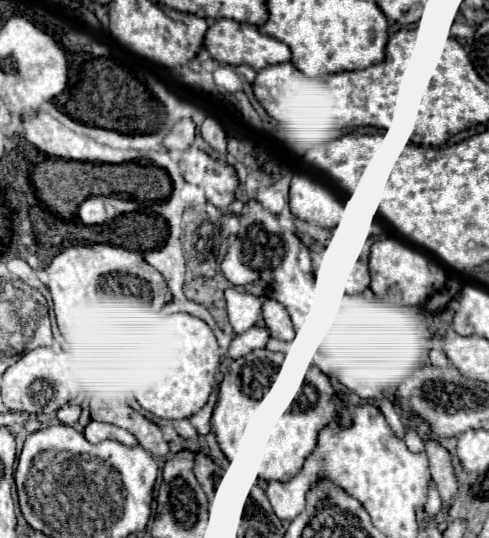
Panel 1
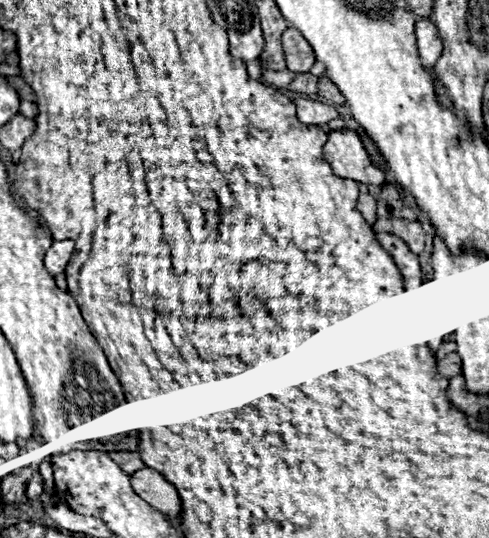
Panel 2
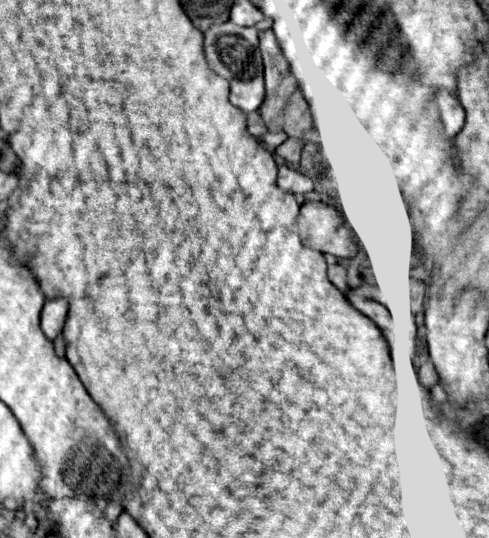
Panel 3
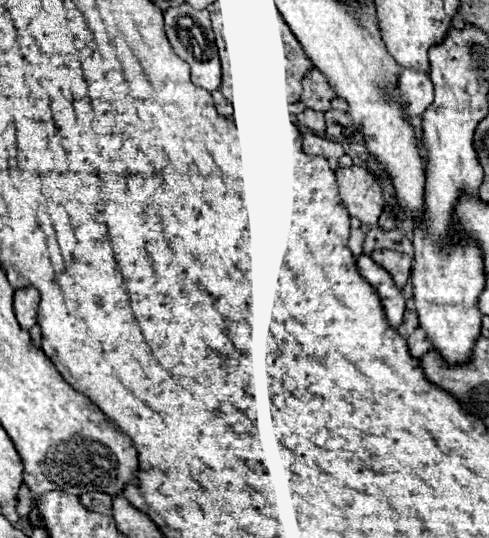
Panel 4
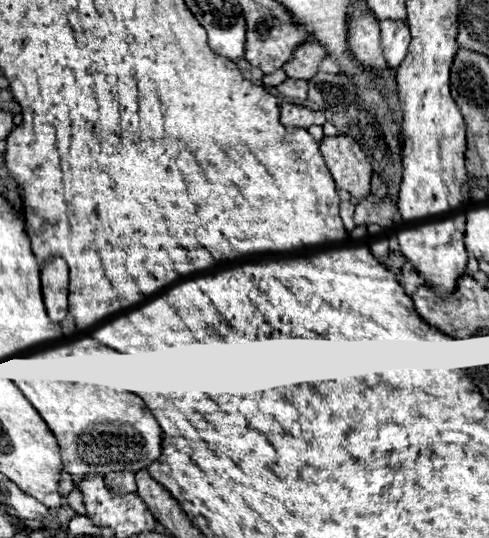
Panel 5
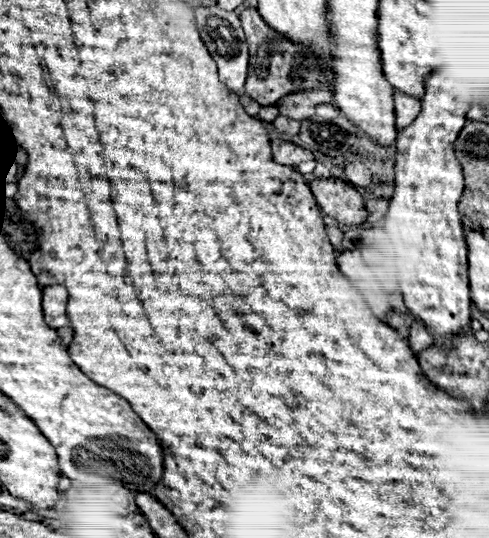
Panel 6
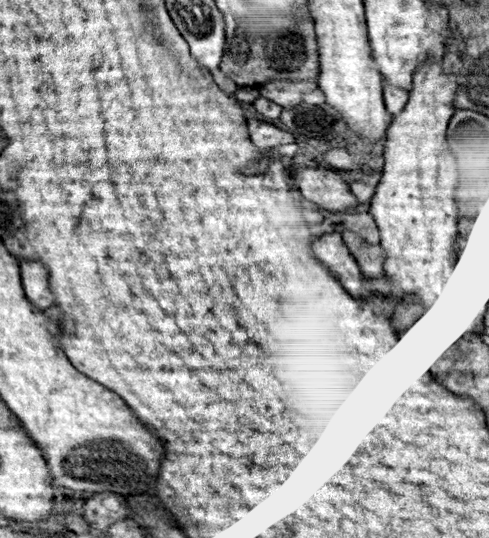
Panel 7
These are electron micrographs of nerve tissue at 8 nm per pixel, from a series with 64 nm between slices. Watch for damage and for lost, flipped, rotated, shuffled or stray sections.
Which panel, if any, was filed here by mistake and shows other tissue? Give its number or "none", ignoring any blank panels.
1

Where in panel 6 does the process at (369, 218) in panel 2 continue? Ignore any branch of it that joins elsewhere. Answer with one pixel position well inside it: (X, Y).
(336, 236)

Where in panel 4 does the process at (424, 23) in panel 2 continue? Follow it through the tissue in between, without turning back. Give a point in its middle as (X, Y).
(416, 93)

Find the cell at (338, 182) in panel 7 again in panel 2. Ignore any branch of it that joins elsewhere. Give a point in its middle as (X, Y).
(348, 158)

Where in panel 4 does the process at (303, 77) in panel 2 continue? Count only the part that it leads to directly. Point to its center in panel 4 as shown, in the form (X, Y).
(316, 120)

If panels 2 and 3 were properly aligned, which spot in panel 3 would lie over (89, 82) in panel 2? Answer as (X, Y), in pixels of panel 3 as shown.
(73, 139)

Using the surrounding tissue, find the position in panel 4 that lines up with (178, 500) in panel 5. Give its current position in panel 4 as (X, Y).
(164, 528)

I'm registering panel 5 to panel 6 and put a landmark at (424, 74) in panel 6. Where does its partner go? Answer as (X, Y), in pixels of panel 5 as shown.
(406, 4)

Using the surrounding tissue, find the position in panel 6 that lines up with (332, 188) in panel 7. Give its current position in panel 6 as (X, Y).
(349, 204)

